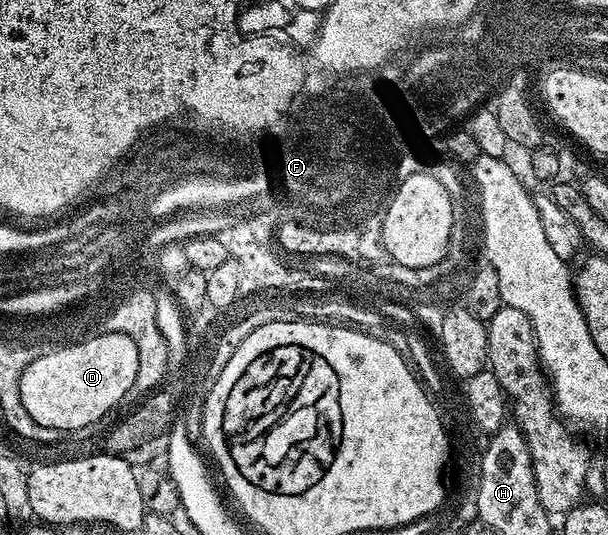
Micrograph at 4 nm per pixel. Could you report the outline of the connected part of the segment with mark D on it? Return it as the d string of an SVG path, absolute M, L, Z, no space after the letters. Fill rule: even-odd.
M121 332L92 334L91 340L82 343L80 347L62 353L39 355L25 369L19 384L21 385L21 405L25 405L25 413L37 421L37 425L45 425L49 429L71 431L91 426L110 416L119 402L127 399L127 394L133 389L138 373L137 345Z

